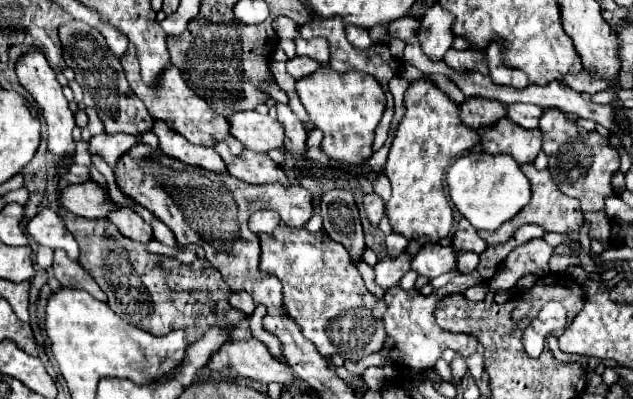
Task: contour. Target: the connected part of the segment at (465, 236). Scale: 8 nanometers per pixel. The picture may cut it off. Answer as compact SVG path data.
M461 218L461 222L459 222L459 228L453 236L453 246L457 248L457 252L469 252L471 250L477 254L481 254L487 248L487 244L479 238L477 230L465 218Z

